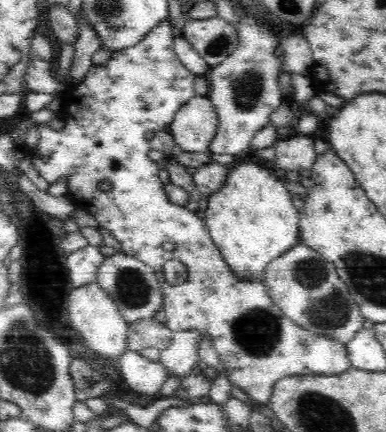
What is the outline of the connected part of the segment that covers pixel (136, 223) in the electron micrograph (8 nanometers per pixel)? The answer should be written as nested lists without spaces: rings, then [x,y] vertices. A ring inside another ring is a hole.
[[[169,18],[164,19],[163,21],[160,21],[147,35],[145,35],[144,39],[140,43],[137,43],[137,46],[114,51],[109,61],[105,64],[93,64],[85,74],[85,77],[83,77],[79,83],[68,83],[65,89],[63,89],[63,93],[69,100],[68,112],[61,114],[65,122],[63,129],[56,131],[53,127],[50,127],[47,124],[39,124],[37,133],[37,137],[39,138],[38,146],[36,147],[36,150],[28,151],[29,157],[41,177],[44,177],[49,183],[57,183],[59,179],[67,180],[68,190],[65,195],[68,196],[75,207],[84,209],[89,215],[92,215],[101,229],[106,229],[113,237],[115,237],[115,239],[121,244],[122,253],[139,259],[139,261],[149,265],[149,268],[155,269],[159,273],[158,282],[160,283],[165,299],[162,311],[165,312],[167,317],[167,321],[164,325],[172,332],[193,329],[201,332],[201,335],[209,334],[209,336],[211,336],[211,342],[213,342],[213,346],[215,346],[215,350],[217,350],[217,354],[219,354],[219,361],[221,361],[231,384],[242,389],[252,400],[263,406],[267,406],[276,383],[281,379],[291,375],[345,374],[352,367],[351,360],[349,360],[349,356],[347,356],[347,348],[345,348],[345,344],[337,341],[336,339],[331,339],[327,335],[315,335],[311,331],[307,331],[304,327],[297,325],[292,319],[285,317],[275,306],[275,303],[269,298],[267,288],[265,288],[263,281],[239,281],[239,279],[235,277],[235,274],[233,274],[233,270],[231,270],[231,268],[227,266],[227,263],[225,263],[225,260],[221,258],[221,254],[219,254],[217,246],[215,246],[215,244],[213,244],[213,240],[211,240],[210,232],[207,230],[204,220],[199,218],[195,212],[192,212],[186,207],[181,207],[176,203],[171,203],[169,198],[167,198],[167,194],[165,194],[165,190],[163,189],[164,184],[161,182],[158,174],[160,171],[159,165],[149,158],[149,151],[151,151],[149,135],[170,125],[175,114],[180,110],[180,107],[183,107],[190,99],[193,99],[193,97],[196,96],[196,91],[194,90],[196,75],[189,71],[189,68],[185,67],[185,64],[181,63],[181,60],[176,56],[174,50],[175,39],[175,27],[173,26],[173,23]],[[103,181],[109,181],[109,183],[111,183],[111,188],[108,191],[103,191],[99,188],[99,185],[101,185]],[[171,259],[176,259],[181,262],[188,270],[188,279],[179,285],[170,285],[160,274],[164,264]]]

